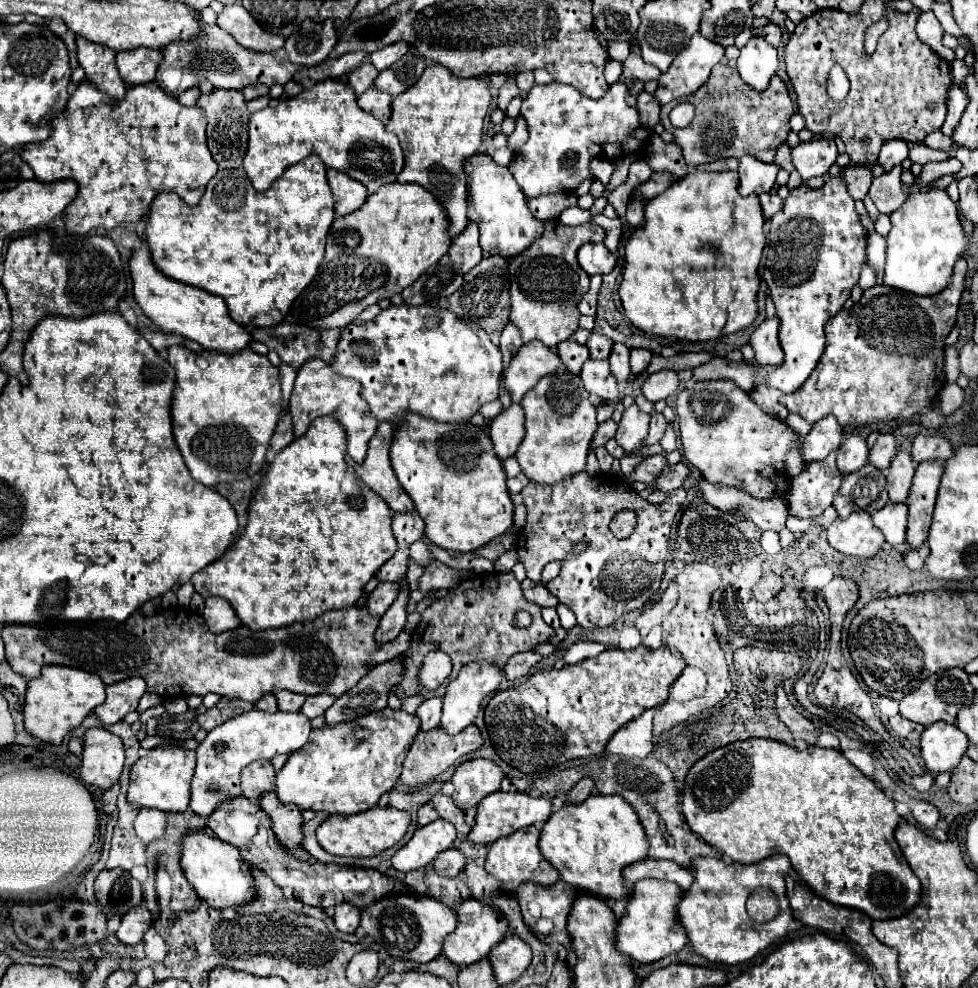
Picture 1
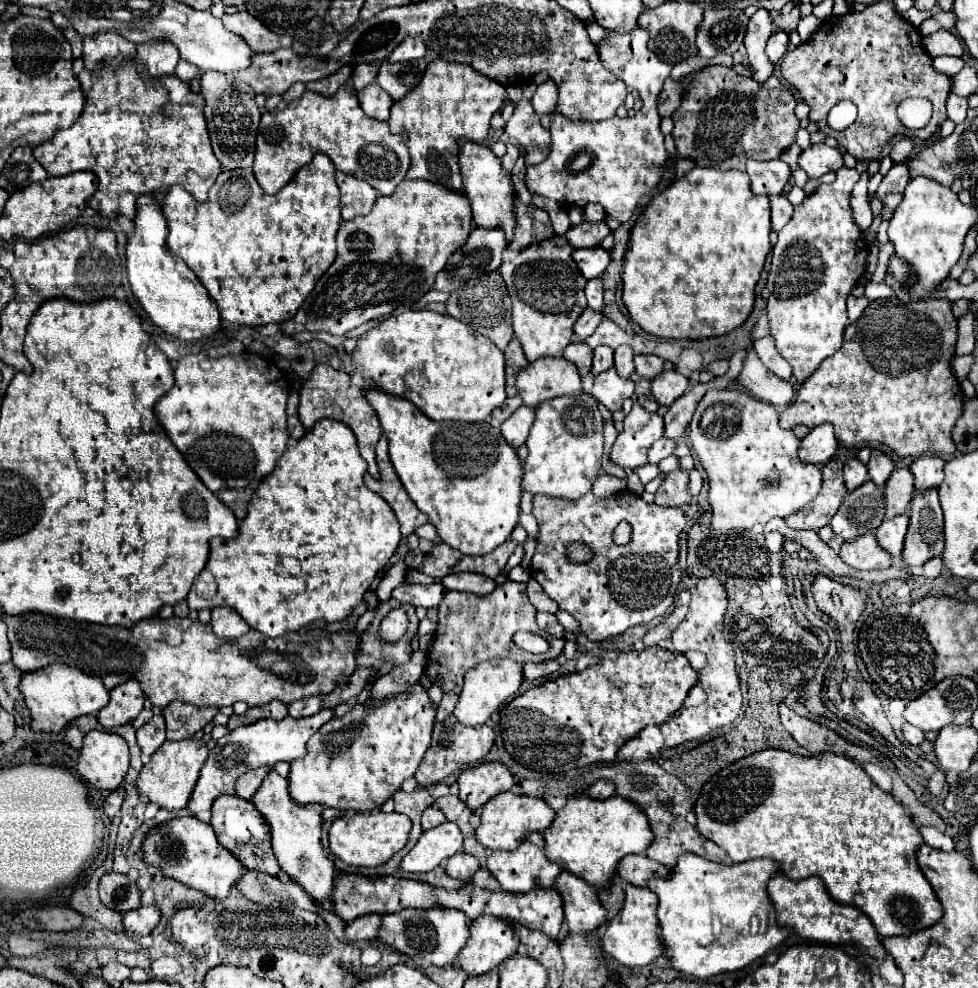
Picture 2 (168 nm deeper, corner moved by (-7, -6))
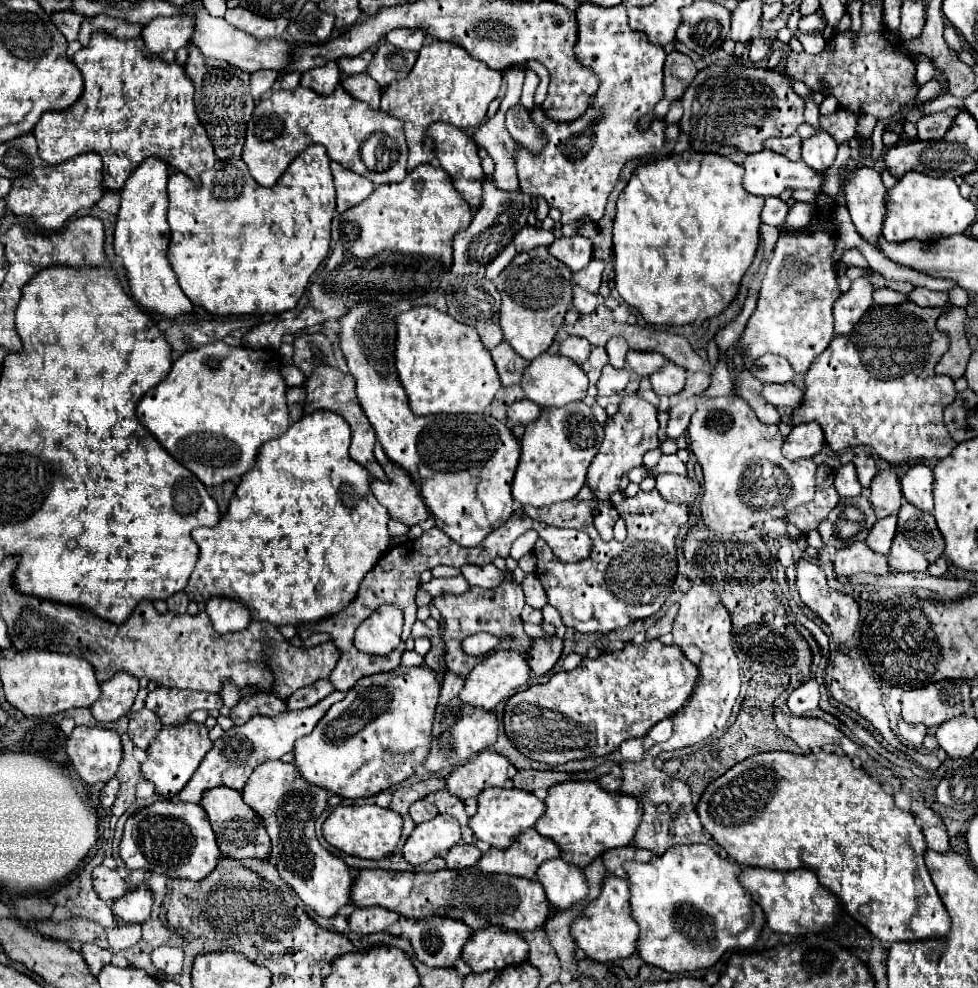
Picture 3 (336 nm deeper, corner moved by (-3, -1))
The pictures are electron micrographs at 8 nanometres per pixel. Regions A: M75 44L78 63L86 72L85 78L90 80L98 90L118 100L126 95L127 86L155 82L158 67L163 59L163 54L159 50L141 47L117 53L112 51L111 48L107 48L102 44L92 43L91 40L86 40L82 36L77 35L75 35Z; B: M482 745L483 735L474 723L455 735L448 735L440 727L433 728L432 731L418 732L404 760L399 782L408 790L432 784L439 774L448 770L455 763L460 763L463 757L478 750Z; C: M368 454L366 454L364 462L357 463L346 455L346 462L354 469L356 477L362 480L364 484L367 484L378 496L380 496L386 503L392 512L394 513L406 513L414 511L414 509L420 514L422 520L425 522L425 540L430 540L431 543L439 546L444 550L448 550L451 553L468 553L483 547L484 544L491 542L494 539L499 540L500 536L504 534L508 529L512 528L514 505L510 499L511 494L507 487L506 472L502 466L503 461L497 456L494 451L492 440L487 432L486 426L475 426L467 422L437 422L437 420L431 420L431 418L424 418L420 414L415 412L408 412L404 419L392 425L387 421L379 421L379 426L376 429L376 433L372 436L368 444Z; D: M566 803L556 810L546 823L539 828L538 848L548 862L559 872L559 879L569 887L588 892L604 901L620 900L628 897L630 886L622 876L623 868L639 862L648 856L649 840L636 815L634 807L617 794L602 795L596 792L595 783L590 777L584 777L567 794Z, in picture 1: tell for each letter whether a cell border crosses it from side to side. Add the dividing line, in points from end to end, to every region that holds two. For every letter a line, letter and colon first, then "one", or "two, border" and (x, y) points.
A: two, border (116, 52), (115, 66), (120, 78), (127, 85)
B: one
C: two, border (395, 425), (389, 446), (389, 462), (397, 481), (415, 508)
D: two, border (595, 792), (579, 803), (566, 803)

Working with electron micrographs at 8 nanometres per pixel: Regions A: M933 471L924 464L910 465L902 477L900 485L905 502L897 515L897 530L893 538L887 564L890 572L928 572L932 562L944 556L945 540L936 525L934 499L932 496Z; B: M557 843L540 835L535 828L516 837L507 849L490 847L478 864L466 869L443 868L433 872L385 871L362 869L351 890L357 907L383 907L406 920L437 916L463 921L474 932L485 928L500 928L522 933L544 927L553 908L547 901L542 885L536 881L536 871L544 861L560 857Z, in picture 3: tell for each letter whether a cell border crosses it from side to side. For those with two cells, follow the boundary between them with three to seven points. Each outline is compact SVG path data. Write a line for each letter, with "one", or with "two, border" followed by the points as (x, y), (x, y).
A: two, border (905, 501), (910, 502), (923, 511), (932, 513)
B: two, border (477, 865), (485, 872), (505, 873), (529, 877), (535, 880)

